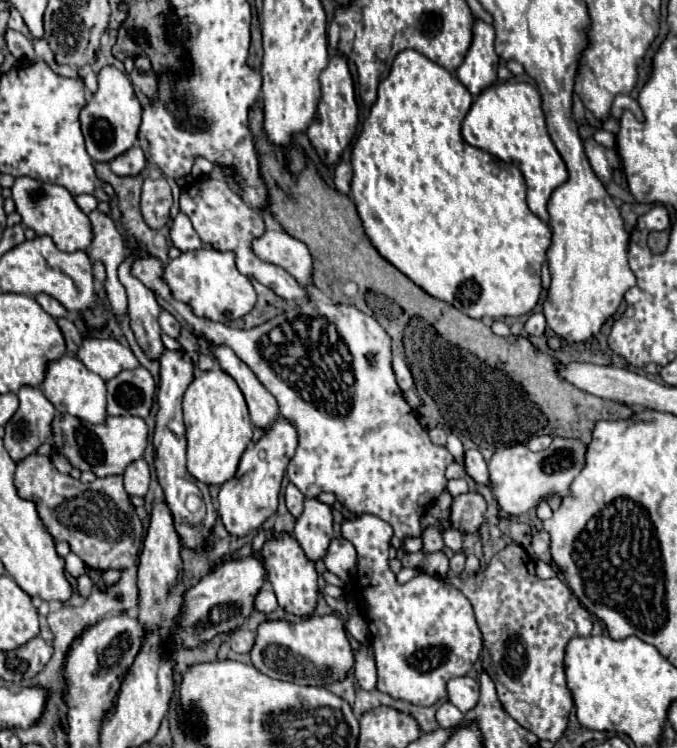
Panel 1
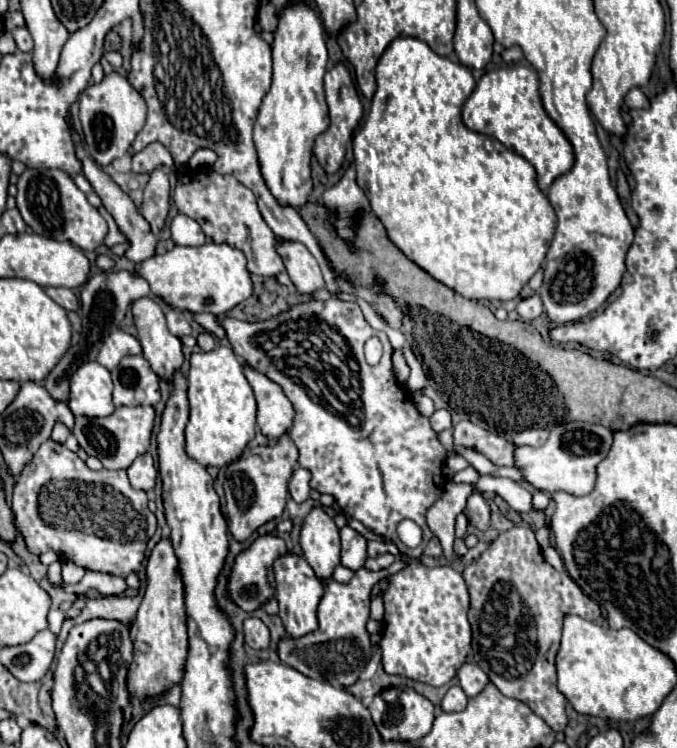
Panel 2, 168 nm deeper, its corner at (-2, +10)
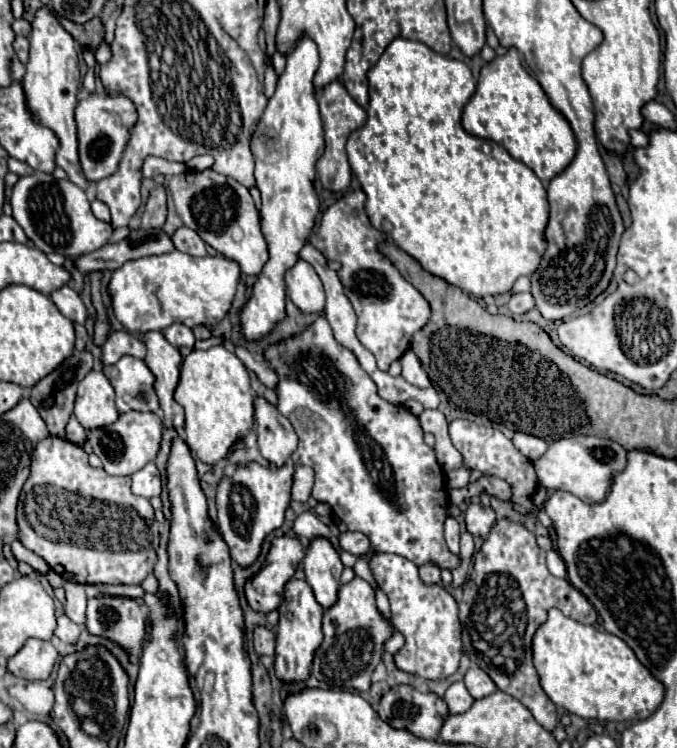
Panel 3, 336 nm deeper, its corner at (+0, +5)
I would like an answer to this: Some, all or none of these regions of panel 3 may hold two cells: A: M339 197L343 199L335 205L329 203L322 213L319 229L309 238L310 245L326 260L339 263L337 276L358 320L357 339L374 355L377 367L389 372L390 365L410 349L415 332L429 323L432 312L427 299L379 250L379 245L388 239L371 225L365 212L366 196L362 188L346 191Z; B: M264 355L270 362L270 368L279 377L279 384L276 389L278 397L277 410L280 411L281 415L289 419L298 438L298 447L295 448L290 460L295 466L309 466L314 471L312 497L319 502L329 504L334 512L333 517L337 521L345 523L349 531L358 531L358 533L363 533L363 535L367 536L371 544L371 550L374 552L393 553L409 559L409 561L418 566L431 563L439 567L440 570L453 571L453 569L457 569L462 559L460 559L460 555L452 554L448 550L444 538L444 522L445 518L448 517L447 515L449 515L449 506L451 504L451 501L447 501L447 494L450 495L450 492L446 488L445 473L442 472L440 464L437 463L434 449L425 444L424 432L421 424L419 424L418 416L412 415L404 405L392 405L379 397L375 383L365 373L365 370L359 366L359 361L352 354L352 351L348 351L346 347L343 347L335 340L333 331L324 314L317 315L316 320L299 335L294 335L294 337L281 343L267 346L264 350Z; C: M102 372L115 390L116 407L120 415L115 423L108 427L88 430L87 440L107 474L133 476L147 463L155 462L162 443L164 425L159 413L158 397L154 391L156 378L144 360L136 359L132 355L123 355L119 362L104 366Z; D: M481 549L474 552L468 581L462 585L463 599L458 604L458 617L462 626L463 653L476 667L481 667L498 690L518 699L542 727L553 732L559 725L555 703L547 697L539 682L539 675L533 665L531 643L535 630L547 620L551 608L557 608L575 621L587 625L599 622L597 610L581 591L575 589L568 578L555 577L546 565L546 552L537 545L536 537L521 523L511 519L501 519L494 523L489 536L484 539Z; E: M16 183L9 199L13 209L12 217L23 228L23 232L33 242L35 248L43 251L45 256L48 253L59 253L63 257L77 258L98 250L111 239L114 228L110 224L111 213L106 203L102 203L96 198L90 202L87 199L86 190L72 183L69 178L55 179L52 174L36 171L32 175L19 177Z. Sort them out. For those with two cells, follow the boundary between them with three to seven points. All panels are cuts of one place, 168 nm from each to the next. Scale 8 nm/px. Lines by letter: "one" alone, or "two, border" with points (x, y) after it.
A: one
B: one
C: two, border (158, 412), (127, 410), (120, 414)
D: one
E: two, border (90, 202), (91, 211), (100, 220), (109, 223)

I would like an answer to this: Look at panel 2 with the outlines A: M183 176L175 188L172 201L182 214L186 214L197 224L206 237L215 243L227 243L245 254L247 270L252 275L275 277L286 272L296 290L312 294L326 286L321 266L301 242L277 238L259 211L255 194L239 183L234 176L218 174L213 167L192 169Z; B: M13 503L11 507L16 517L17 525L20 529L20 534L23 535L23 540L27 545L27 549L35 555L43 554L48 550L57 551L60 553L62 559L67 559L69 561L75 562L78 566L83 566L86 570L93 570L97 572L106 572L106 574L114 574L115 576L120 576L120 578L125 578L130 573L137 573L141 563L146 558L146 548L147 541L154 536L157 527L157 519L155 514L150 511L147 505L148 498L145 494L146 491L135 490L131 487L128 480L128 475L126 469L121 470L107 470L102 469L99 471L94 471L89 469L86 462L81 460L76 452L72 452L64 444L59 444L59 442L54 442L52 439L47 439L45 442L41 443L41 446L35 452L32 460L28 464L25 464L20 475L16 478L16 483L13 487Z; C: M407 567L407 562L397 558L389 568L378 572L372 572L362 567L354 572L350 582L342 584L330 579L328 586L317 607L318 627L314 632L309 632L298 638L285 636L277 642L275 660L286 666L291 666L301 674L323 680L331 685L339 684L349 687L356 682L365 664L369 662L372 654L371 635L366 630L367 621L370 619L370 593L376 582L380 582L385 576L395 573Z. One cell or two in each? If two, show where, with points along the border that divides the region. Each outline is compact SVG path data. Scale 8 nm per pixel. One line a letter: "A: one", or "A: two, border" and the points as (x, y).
A: two, border (277, 238), (275, 240), (275, 251), (282, 260), (286, 271)
B: one
C: one

